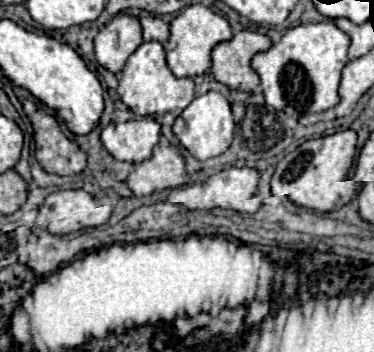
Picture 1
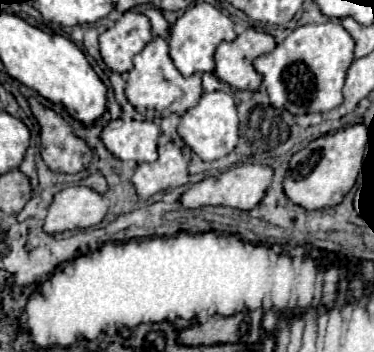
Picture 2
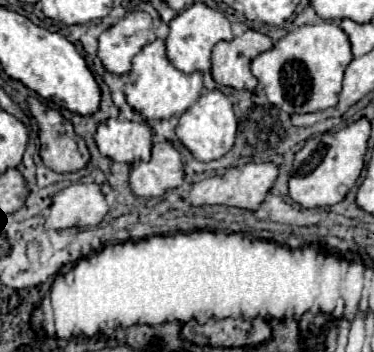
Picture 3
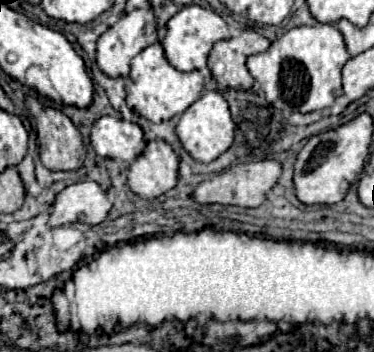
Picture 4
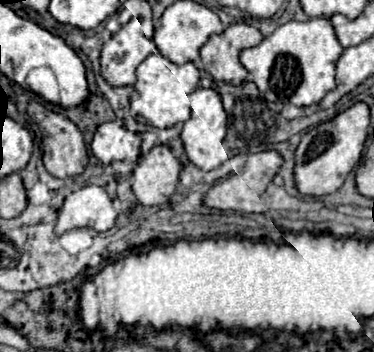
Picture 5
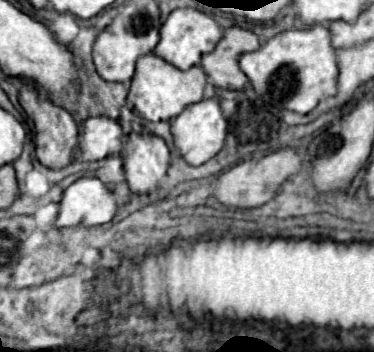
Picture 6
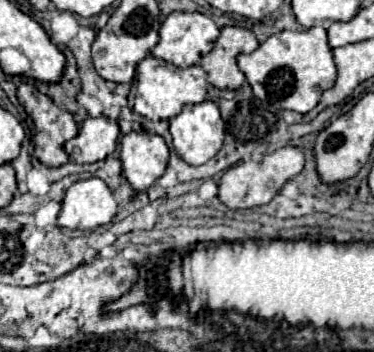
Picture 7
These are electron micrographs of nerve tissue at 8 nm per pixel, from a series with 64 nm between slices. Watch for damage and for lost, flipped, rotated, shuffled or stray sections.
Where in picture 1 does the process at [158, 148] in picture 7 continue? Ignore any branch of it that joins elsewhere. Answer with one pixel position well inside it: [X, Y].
[167, 171]

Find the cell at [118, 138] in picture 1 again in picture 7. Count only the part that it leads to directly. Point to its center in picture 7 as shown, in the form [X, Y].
[98, 139]

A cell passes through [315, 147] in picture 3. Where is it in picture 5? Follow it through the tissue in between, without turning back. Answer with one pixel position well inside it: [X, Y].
[327, 153]

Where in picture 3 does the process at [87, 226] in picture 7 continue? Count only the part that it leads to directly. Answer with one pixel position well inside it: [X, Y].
[80, 206]

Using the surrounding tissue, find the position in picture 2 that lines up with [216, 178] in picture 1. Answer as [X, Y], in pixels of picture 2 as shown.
[223, 177]

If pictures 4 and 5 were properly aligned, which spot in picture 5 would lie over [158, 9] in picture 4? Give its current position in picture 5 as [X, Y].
[153, 2]

